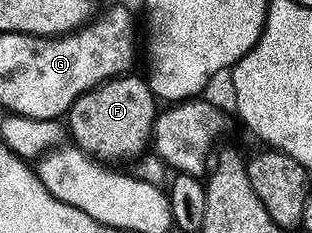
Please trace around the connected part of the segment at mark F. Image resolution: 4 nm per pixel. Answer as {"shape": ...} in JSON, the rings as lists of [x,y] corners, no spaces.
{"shape":[[[136,73],[118,75],[84,91],[82,97],[74,101],[66,116],[66,131],[81,151],[87,151],[97,161],[116,165],[119,159],[132,159],[142,154],[144,147],[146,151],[157,114],[158,99],[148,87],[147,78],[140,76],[139,79]]]}

